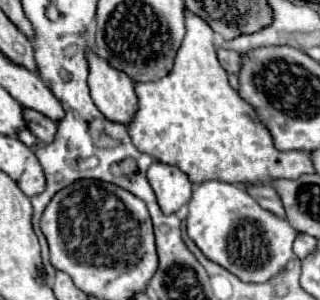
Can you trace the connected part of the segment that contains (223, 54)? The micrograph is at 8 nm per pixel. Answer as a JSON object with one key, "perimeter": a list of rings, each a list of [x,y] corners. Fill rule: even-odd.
{"perimeter":[[[219,48],[219,50],[217,50],[217,58],[219,58],[221,66],[223,66],[227,72],[237,74],[237,70],[239,70],[239,66],[241,66],[241,54],[237,54],[237,52],[233,52],[233,50]]]}

